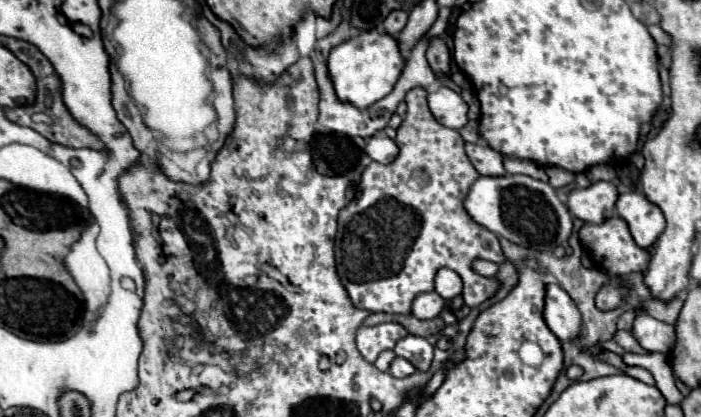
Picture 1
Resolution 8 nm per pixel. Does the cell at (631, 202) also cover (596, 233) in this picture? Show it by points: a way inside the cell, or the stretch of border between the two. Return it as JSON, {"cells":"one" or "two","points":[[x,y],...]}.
{"cells":"two","points":[[615,214],[625,220],[629,232],[633,240],[635,240],[635,244],[639,248],[650,250]]}

